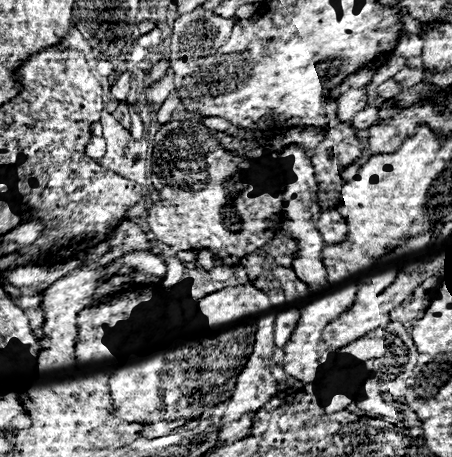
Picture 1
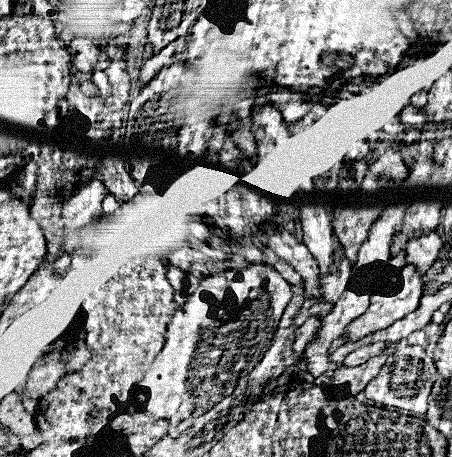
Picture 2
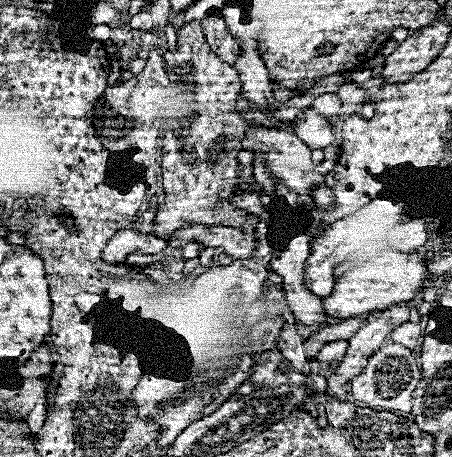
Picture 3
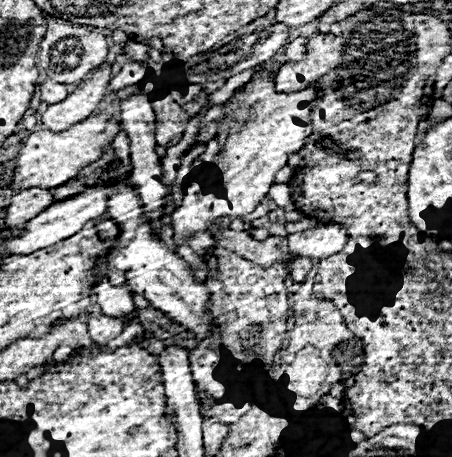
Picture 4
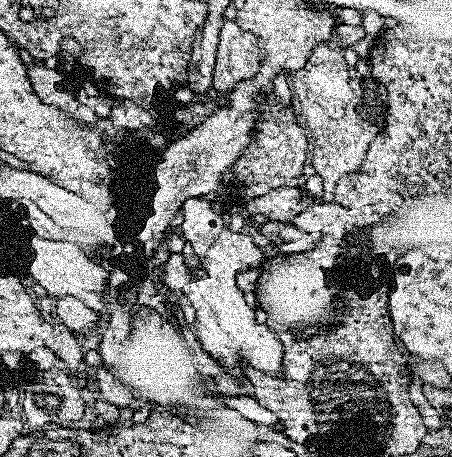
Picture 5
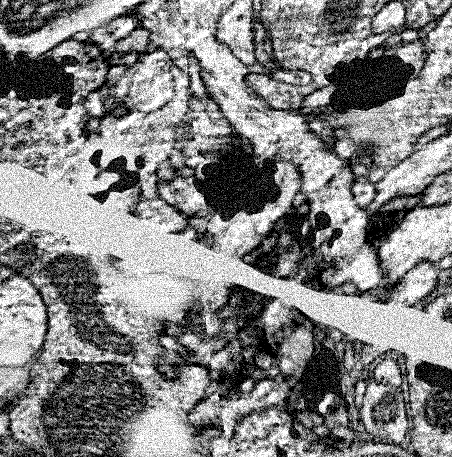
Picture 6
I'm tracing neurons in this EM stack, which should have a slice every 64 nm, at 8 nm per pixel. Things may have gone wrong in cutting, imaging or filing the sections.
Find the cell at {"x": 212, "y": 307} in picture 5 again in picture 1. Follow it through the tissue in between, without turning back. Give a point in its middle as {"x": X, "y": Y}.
{"x": 179, "y": 375}

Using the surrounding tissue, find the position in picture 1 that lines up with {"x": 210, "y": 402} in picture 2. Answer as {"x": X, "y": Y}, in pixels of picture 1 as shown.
{"x": 194, "y": 412}

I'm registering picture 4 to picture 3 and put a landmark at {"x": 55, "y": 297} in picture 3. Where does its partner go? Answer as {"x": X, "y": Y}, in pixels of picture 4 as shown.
{"x": 402, "y": 182}

